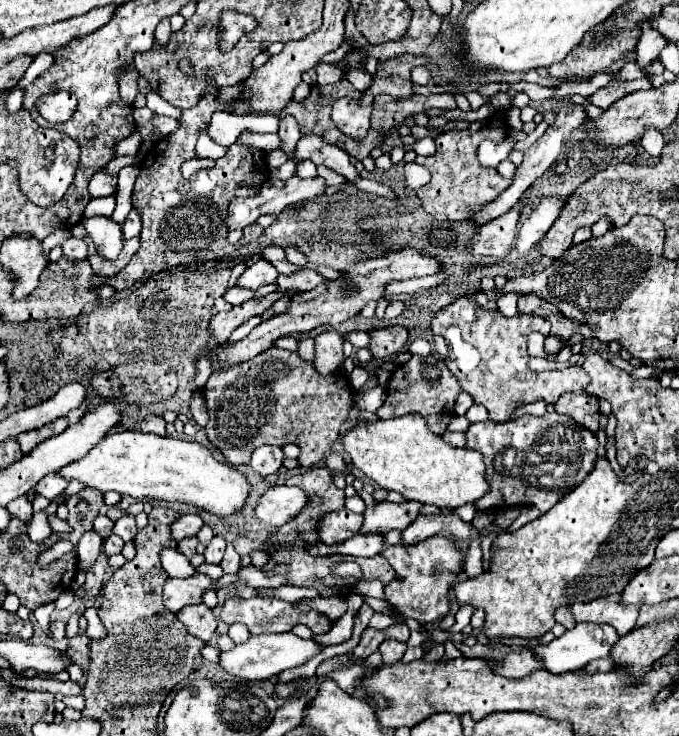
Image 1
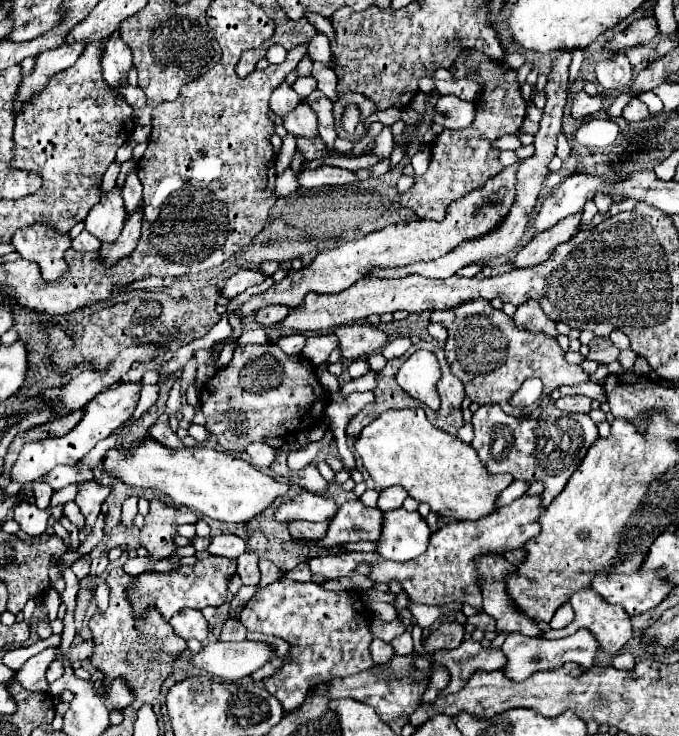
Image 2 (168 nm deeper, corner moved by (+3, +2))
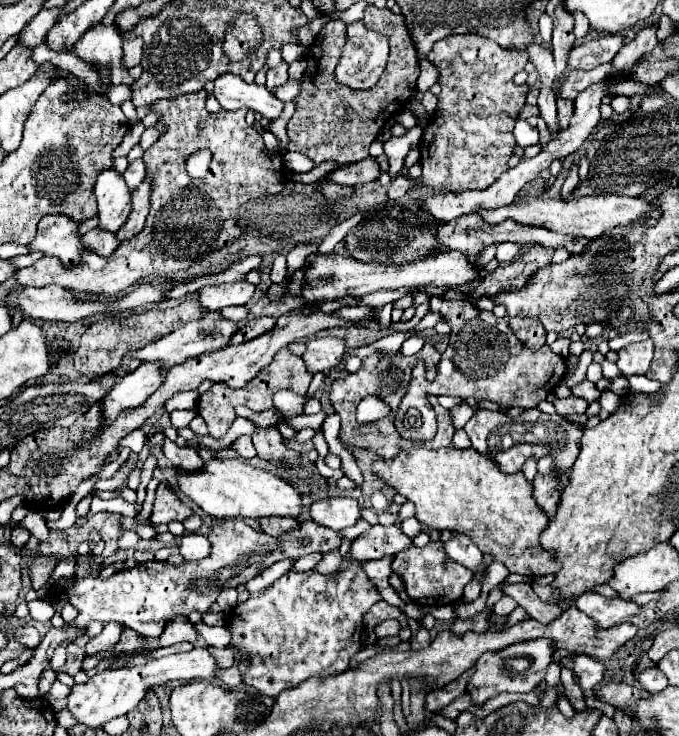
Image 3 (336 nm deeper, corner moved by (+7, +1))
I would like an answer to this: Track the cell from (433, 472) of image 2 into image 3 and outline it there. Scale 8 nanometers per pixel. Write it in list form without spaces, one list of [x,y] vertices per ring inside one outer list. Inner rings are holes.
[[[454,446],[440,448],[440,450],[426,450],[426,448],[414,448],[414,450],[402,450],[394,460],[376,460],[374,472],[384,478],[392,488],[396,488],[406,500],[410,500],[416,506],[416,518],[420,514],[422,524],[426,524],[432,530],[442,528],[458,528],[458,532],[472,538],[472,542],[486,554],[492,554],[496,562],[502,562],[510,572],[522,574],[528,578],[538,578],[546,574],[554,574],[562,568],[562,564],[554,558],[552,550],[544,550],[540,546],[538,536],[546,528],[546,514],[534,500],[534,486],[524,478],[522,472],[516,474],[504,474],[494,460],[488,456],[482,456],[474,448],[458,450]]]

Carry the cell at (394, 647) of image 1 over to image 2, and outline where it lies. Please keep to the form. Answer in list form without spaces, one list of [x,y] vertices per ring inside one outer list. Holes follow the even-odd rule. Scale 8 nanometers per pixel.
[[[406,631],[406,633],[402,633],[400,637],[396,637],[396,639],[392,639],[390,641],[390,645],[394,647],[394,651],[398,653],[398,655],[406,655],[410,649],[414,649],[414,641],[412,641],[412,635],[410,635],[410,631]]]

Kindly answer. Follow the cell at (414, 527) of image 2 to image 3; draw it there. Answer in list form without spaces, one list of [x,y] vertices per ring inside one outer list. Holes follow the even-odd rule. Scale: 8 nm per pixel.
[[[372,526],[370,532],[358,536],[350,554],[342,558],[336,574],[320,574],[318,570],[296,572],[290,568],[280,580],[262,592],[238,604],[226,626],[232,634],[230,648],[248,660],[242,682],[256,688],[264,696],[276,698],[282,690],[290,690],[312,676],[342,674],[352,656],[362,648],[362,616],[376,604],[380,594],[364,572],[364,562],[394,556],[412,546],[398,526]]]

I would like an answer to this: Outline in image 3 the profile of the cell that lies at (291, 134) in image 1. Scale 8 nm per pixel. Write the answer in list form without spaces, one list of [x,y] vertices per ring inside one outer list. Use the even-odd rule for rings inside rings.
[[[282,62],[280,66],[276,66],[276,68],[270,68],[270,70],[268,70],[266,88],[268,88],[268,90],[274,90],[274,88],[282,86],[286,80],[288,80],[288,64],[286,64],[286,62]]]

